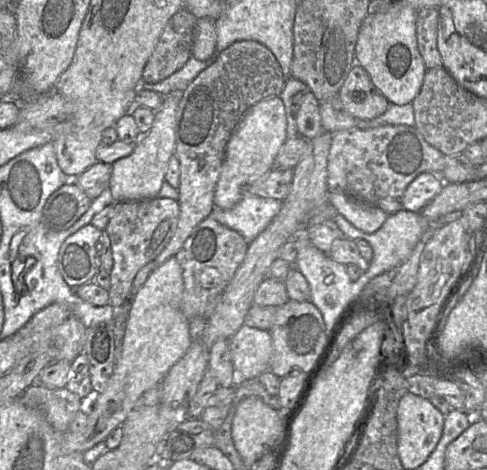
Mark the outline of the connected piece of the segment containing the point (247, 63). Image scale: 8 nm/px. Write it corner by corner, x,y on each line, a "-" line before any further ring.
253,40
232,43
216,61
201,71
187,86
176,113
175,155
180,164
180,213
175,232
155,259
155,267
174,257
197,225
214,210
215,188
220,176
227,143
245,112
255,103
280,96
286,78
273,53

